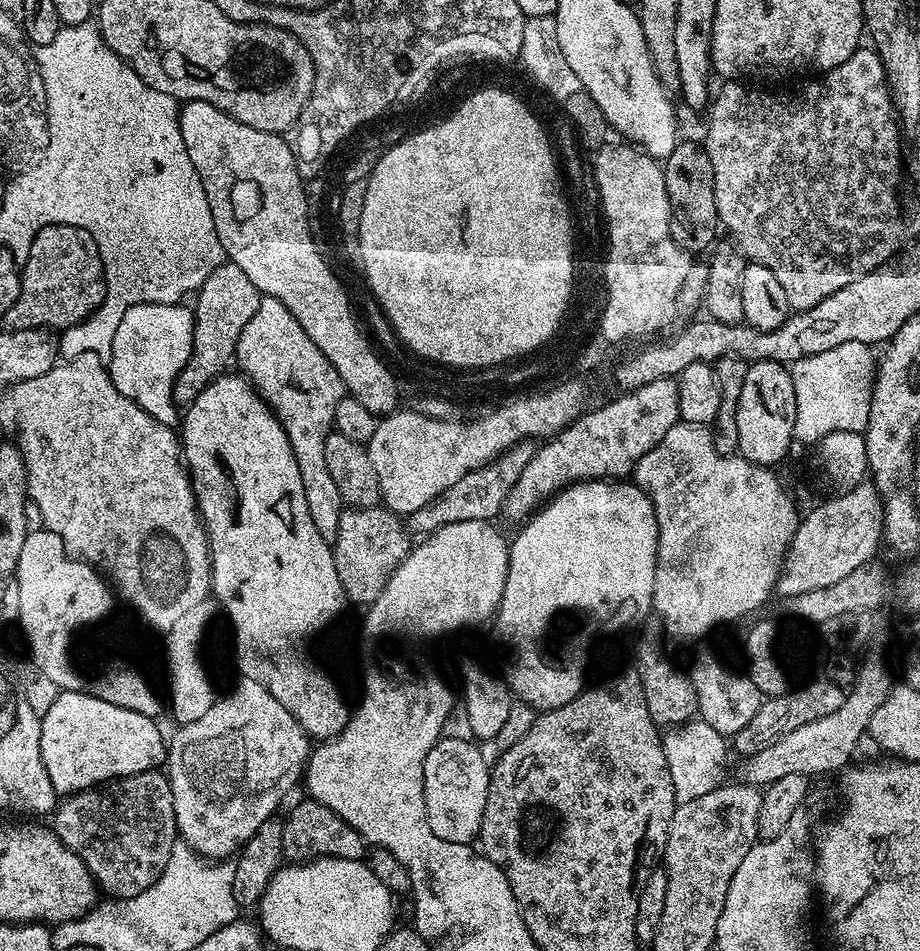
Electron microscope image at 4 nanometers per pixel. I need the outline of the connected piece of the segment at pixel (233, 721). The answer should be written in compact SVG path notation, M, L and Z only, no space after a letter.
M247 678L237 681L232 692L221 695L212 703L210 710L202 714L202 718L194 718L194 722L186 726L188 741L185 744L180 732L170 736L166 744L170 753L166 775L174 798L179 839L191 846L199 856L217 862L231 857L256 833L262 822L273 819L282 798L301 783L310 755L310 737L292 717L290 710L286 710L286 706L282 706L282 702L278 702L266 686Z

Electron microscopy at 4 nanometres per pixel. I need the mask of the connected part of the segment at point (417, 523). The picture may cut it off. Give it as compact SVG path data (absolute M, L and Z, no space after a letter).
M520 440L514 447L507 451L486 467L478 467L473 471L467 472L462 478L454 482L453 486L444 490L442 494L436 495L434 499L412 511L408 517L405 517L405 525L409 533L419 535L431 535L443 525L449 525L450 522L466 522L497 519L500 516L505 504L505 498L509 496L518 477L526 468L526 463L536 453L537 445L531 440Z

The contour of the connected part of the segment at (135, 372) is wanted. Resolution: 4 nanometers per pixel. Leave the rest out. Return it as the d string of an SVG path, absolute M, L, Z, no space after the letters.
M187 303L135 304L122 314L118 330L114 330L112 352L106 357L108 376L118 394L130 398L156 420L164 420L167 412L177 411L172 401L176 376L184 369L194 342L194 312Z

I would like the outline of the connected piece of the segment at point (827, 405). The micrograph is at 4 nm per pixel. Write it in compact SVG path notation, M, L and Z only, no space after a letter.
M842 342L834 346L834 350L822 350L822 354L807 356L791 365L796 399L794 437L799 443L801 440L816 446L834 431L863 433L868 427L874 379L872 352L873 349L862 342Z

